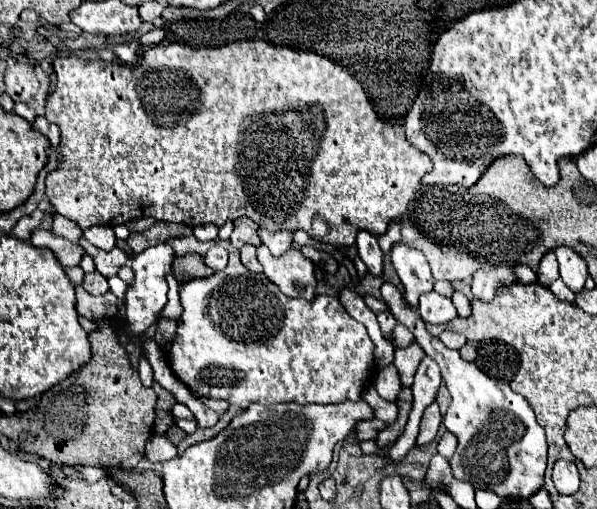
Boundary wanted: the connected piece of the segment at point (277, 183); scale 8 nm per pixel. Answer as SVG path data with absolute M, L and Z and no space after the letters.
M244 40L244 42L230 42L230 44L224 44L224 46L204 46L204 48L192 48L192 46L186 46L186 44L170 42L170 44L158 44L158 46L148 48L142 54L140 62L134 64L134 66L130 66L130 64L114 64L114 62L104 62L104 60L92 62L92 60L82 60L82 58L56 58L52 62L52 66L54 66L54 72L56 72L58 82L56 82L54 92L50 92L46 96L46 118L50 122L56 122L58 128L60 128L60 150L62 150L64 164L62 164L62 168L58 168L58 170L54 170L54 172L48 174L48 178L46 178L46 196L48 196L50 204L54 206L54 210L60 216L76 222L82 230L92 228L92 226L118 226L118 224L126 224L130 220L138 220L142 216L144 218L146 216L152 216L154 220L176 222L176 224L186 224L186 226L202 226L202 224L218 224L218 226L222 226L228 218L230 220L236 220L236 218L246 216L246 218L252 218L258 226L262 226L266 230L280 230L280 228L290 230L290 232L304 230L304 232L308 232L308 236L312 236L313 239L320 240L324 244L352 246L356 242L356 234L360 230L368 230L374 236L382 236L392 222L400 220L402 214L408 208L408 202L414 198L414 192L416 192L422 176L426 172L430 172L430 168L432 168L432 160L424 152L420 152L416 146L412 146L410 142L406 142L406 138L404 138L404 126L400 126L400 124L386 124L384 120L380 120L380 116L376 114L374 106L370 104L368 94L364 92L362 84L358 84L358 80L354 80L340 64L336 64L332 60L326 60L324 56L320 56L316 52L300 52L300 50L292 50L292 48L282 48L282 46L270 44L266 40Z

